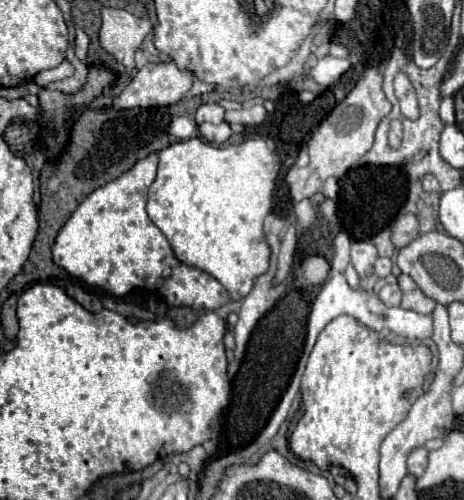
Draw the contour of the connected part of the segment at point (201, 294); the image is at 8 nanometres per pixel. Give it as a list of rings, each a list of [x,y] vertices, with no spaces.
[[[151,154],[143,160],[139,160],[139,164],[135,164],[135,168],[131,168],[131,172],[125,172],[117,180],[91,192],[77,206],[77,210],[69,216],[65,226],[59,230],[55,244],[53,244],[53,262],[57,266],[61,266],[67,274],[71,274],[73,278],[81,280],[85,286],[101,288],[103,292],[107,292],[115,298],[123,298],[137,288],[145,288],[149,292],[161,292],[167,288],[165,302],[169,306],[189,306],[193,310],[217,310],[229,302],[229,294],[223,288],[223,284],[219,284],[219,280],[215,280],[207,272],[179,262],[173,254],[169,240],[149,220],[149,216],[145,212],[147,190],[157,176],[157,164],[159,164],[159,156]]]

